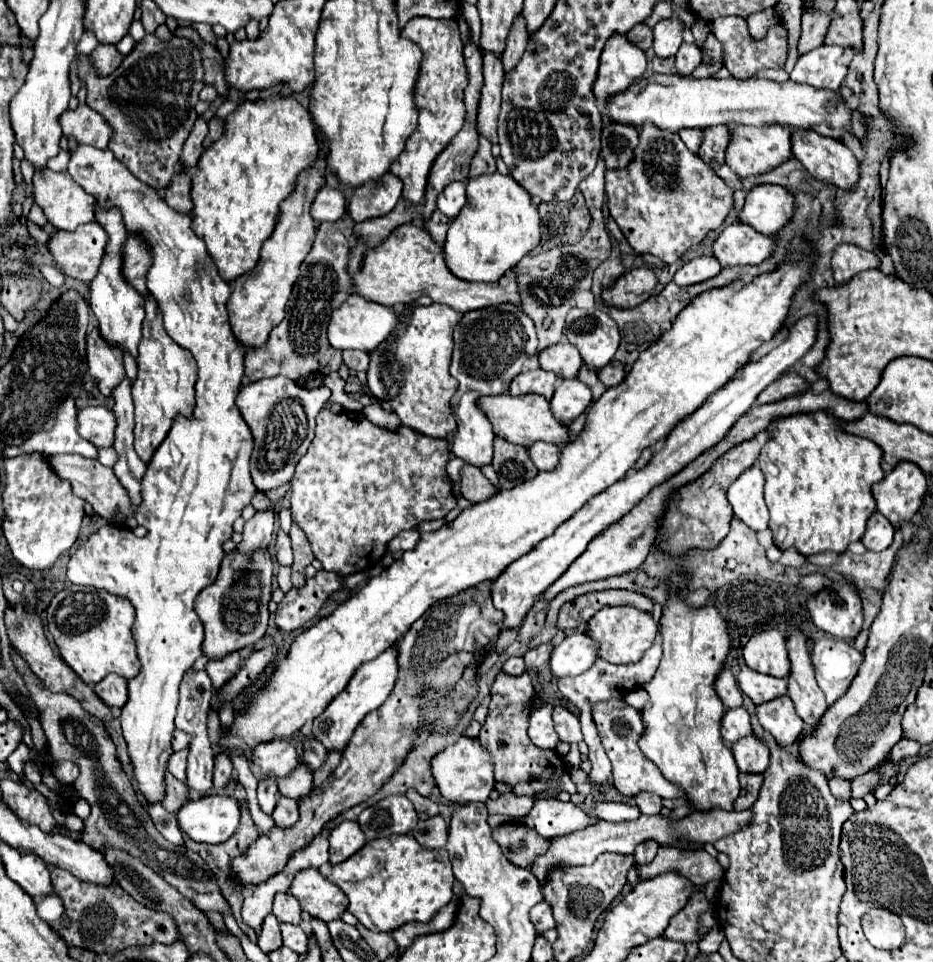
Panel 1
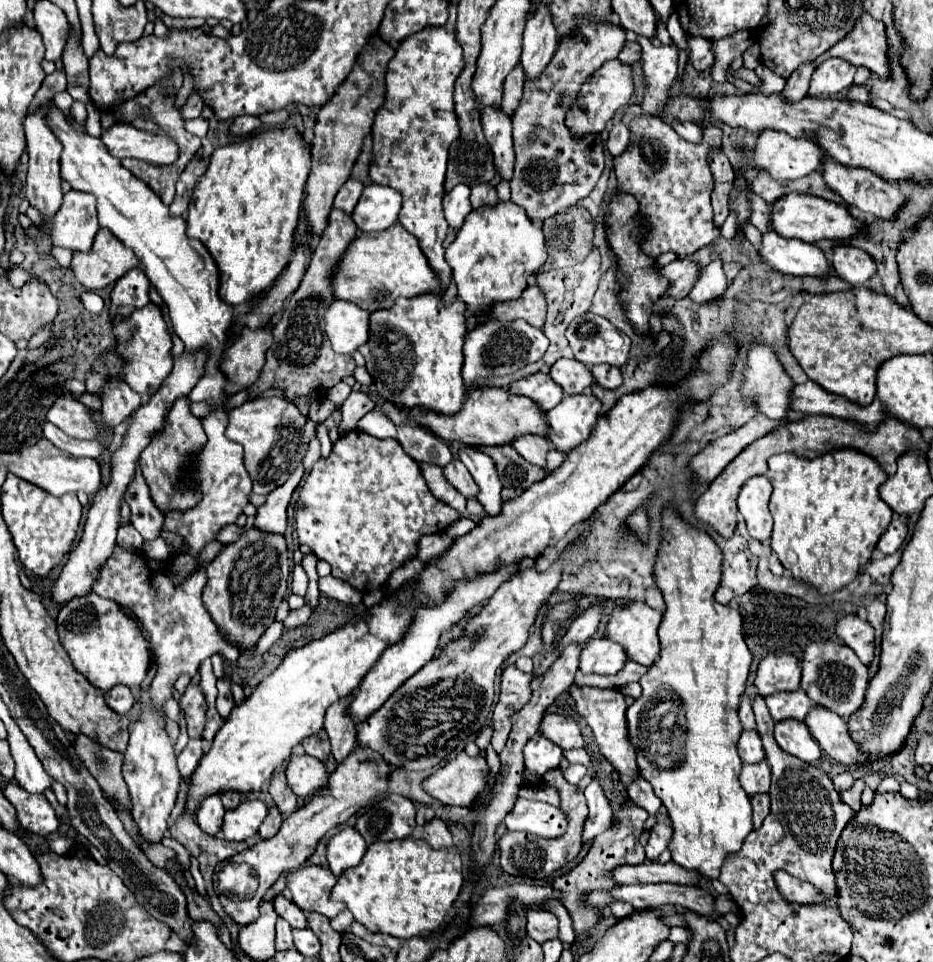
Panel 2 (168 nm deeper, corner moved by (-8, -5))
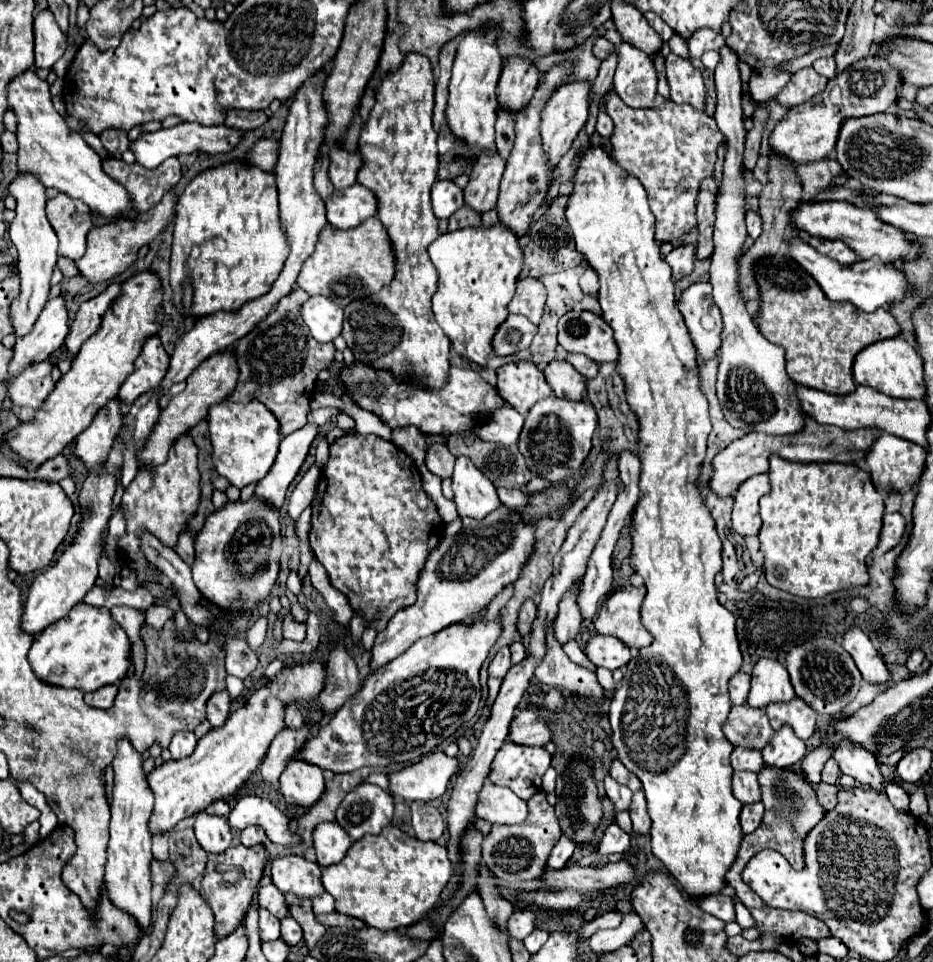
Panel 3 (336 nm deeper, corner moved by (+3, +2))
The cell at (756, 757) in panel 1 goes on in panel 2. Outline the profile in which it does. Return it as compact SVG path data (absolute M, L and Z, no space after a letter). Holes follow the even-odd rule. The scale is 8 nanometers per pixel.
M757 763L757 765L745 765L741 775L739 775L741 787L747 791L749 797L759 795L759 793L769 793L771 785L771 771L767 763Z

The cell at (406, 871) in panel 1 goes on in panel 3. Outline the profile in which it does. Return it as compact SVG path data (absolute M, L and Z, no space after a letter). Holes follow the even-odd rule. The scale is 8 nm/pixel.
M324 822L314 828L314 850L318 856L318 864L328 866L322 868L322 884L324 890L334 896L336 912L358 918L378 930L400 930L416 924L420 918L424 918L428 910L434 908L448 880L454 876L454 864L450 862L448 850L442 844L422 842L392 824L386 826L378 836L370 834L352 844L352 838L348 838L348 832L340 824Z

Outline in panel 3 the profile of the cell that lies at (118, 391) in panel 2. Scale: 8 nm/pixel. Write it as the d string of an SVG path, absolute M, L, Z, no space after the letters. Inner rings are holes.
M120 398L110 400L96 412L92 424L82 434L78 434L74 454L88 466L88 470L98 468L98 464L104 462L104 458L108 456L116 438L116 430L120 428L122 422L120 408L122 408Z

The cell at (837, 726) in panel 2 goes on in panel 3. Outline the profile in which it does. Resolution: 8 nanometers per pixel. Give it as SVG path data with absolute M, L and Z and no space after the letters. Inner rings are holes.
M842 740L834 748L832 758L838 762L842 774L852 776L854 780L858 780L860 786L884 792L884 778L880 774L878 762L868 750L864 750L864 746L858 746L850 740Z

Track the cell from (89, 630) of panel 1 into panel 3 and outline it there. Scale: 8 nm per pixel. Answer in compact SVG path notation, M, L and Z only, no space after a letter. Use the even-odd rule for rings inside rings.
M80 602L64 618L52 622L34 638L28 660L38 678L64 688L80 688L86 692L84 700L90 706L108 710L118 694L118 686L114 684L126 676L130 666L130 640L108 608Z

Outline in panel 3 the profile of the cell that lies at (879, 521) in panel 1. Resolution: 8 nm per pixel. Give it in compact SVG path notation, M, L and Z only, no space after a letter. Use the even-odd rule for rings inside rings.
M900 512L884 514L884 524L882 524L882 532L880 532L878 550L888 552L890 548L894 548L900 542L900 538L904 534L904 528L906 528L906 522L904 522Z

